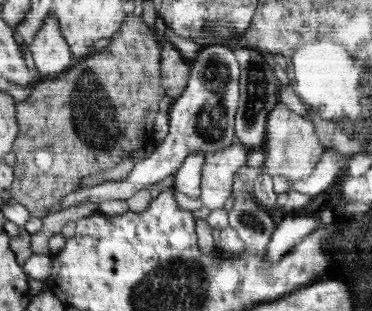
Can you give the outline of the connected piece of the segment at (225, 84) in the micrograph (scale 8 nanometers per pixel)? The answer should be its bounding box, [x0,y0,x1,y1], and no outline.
[59,44,240,208]

